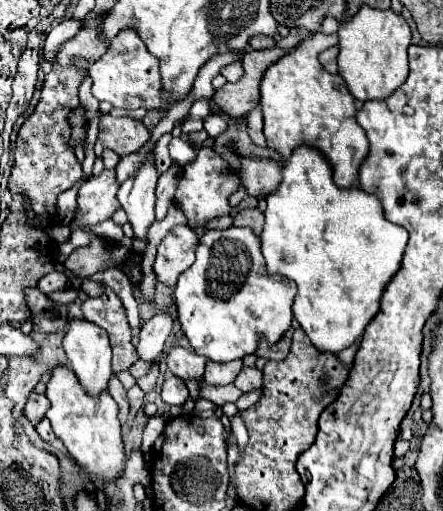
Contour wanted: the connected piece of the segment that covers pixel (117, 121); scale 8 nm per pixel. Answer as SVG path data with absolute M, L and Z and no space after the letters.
M102 116L98 128L98 140L104 148L114 150L118 156L132 154L144 146L150 138L148 128L142 120L134 118L116 118L116 116Z

